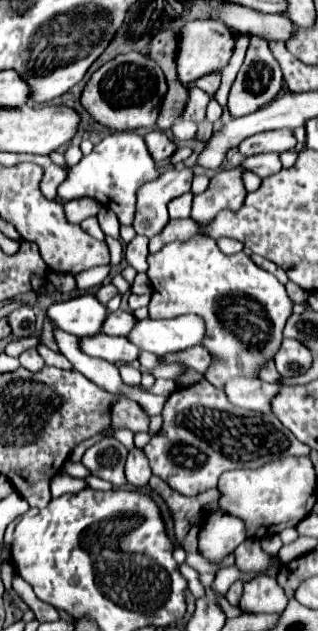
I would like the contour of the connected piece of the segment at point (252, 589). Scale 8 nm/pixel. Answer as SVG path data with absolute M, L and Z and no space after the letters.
M258 577L244 585L244 593L240 599L240 611L258 615L258 613L282 613L286 609L286 595L282 587L278 587L276 579Z

